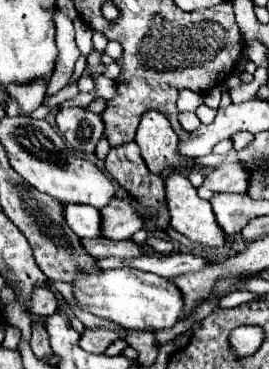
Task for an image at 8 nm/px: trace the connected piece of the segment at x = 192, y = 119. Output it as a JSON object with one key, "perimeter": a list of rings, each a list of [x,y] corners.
{"perimeter":[[[179,113],[179,123],[185,131],[195,131],[197,127],[201,127],[201,121],[195,113]]]}

